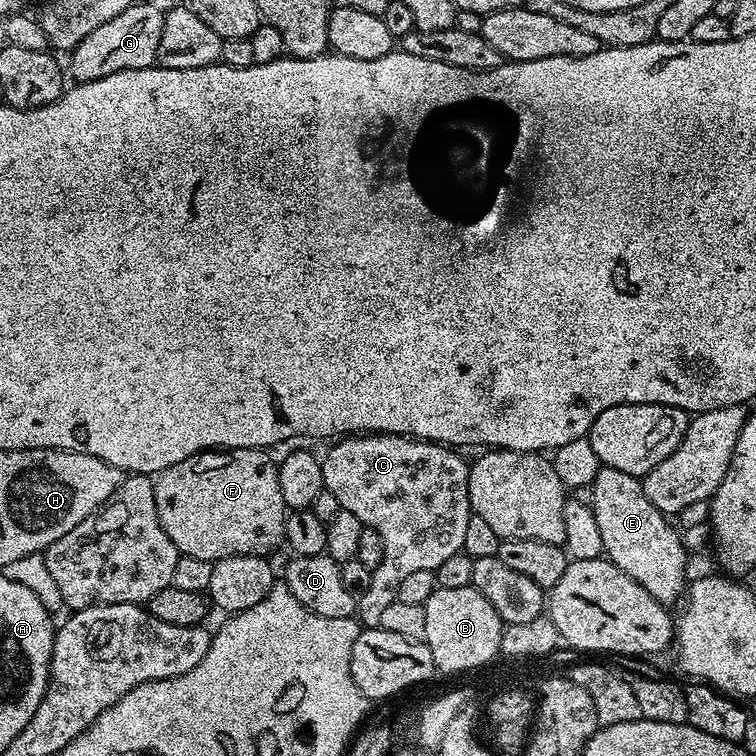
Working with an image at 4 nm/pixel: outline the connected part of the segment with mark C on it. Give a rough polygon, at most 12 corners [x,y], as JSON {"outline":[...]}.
{"outline":[[340,438],[320,465],[384,557],[358,620],[462,551],[473,516],[457,449]]}

